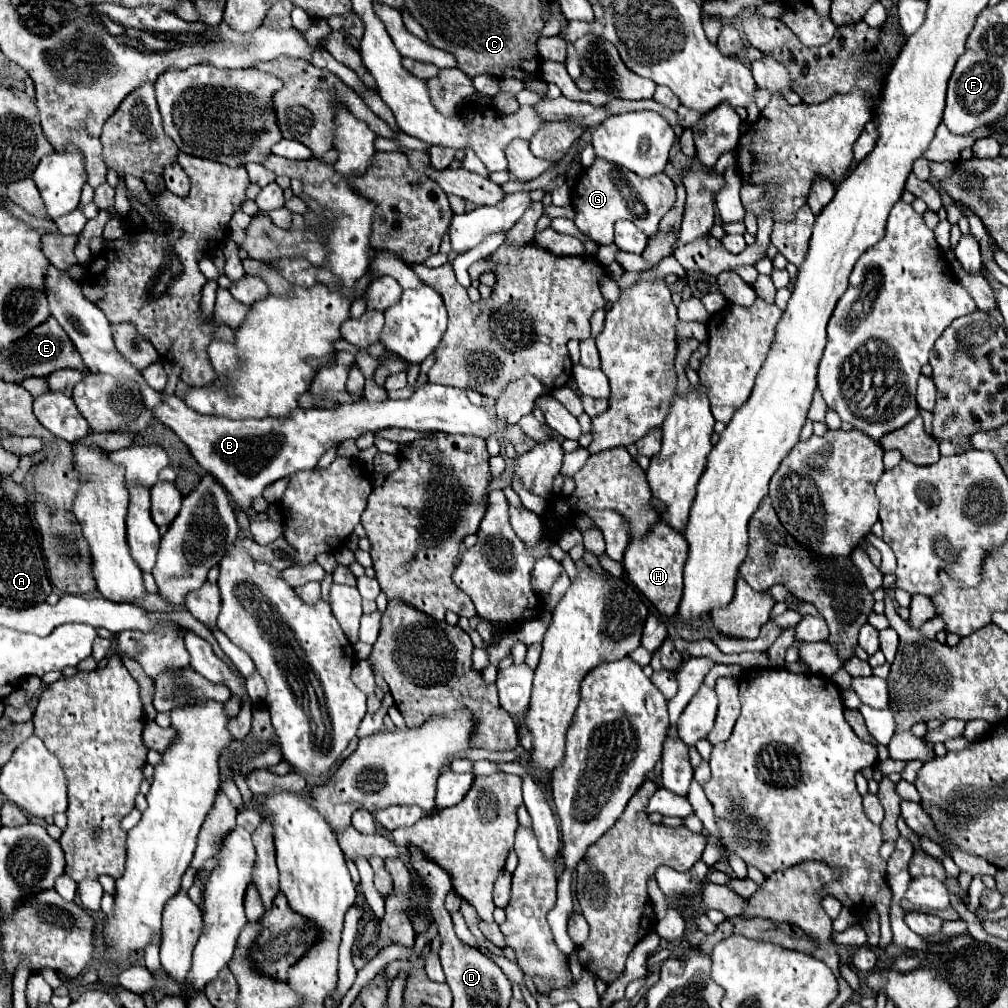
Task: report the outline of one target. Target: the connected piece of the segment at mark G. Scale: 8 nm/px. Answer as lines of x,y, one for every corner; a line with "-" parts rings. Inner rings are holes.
596,159
588,169
584,169
572,185
572,209
576,211
576,227
598,245
614,243
614,223
618,219
632,221
648,237
656,235
660,219
672,209
676,201
674,183
666,173
656,173
652,177
640,177
620,165
606,159

